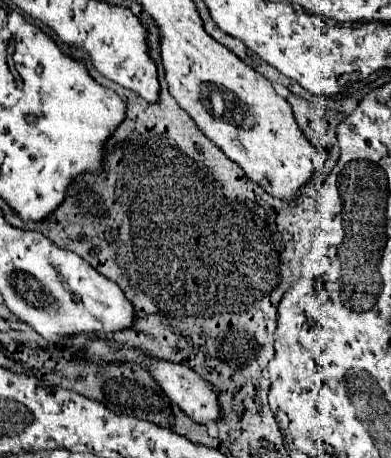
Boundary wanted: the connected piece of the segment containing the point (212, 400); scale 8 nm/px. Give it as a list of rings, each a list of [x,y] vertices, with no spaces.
[[[148,359],[146,363],[148,371],[154,375],[154,379],[158,381],[158,385],[162,387],[162,391],[196,423],[200,425],[208,425],[214,421],[220,421],[222,417],[222,409],[220,409],[220,401],[218,401],[218,391],[214,389],[214,385],[210,385],[206,379],[202,379],[196,371],[192,371],[186,365],[176,365],[176,363],[168,363],[168,361],[156,361],[156,359]]]

